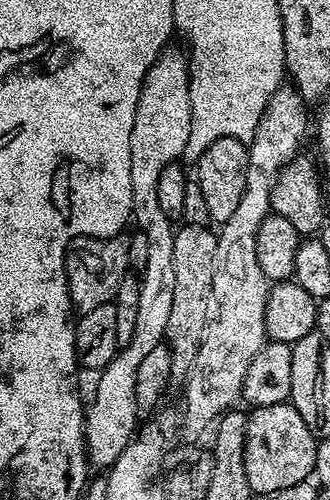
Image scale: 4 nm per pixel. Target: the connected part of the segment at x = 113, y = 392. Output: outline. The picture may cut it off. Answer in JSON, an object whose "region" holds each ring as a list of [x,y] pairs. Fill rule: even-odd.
{"region":[[[167,47],[152,63],[140,91],[136,107],[136,123],[132,123],[132,221],[136,229],[148,239],[148,263],[140,275],[140,308],[136,327],[132,335],[119,348],[118,354],[105,369],[97,374],[98,386],[94,389],[94,398],[88,401],[84,409],[86,422],[86,456],[89,464],[102,471],[120,459],[120,451],[128,447],[130,438],[139,428],[140,410],[136,403],[136,371],[140,363],[158,345],[163,344],[168,314],[172,311],[172,294],[176,291],[174,274],[174,235],[176,232],[171,218],[160,211],[156,196],[156,182],[160,180],[160,171],[175,164],[185,154],[188,147],[188,135],[192,131],[190,118],[190,66],[185,52],[175,47]]]}

